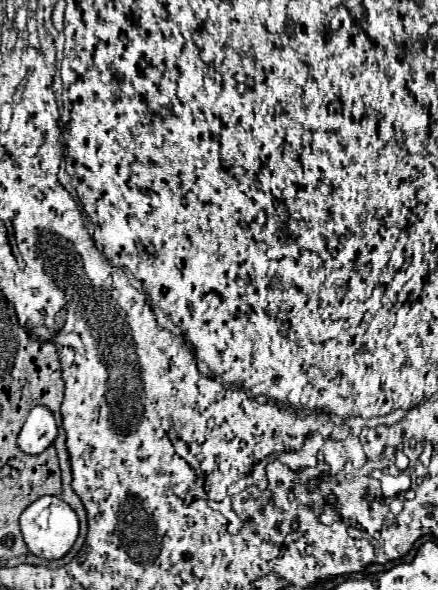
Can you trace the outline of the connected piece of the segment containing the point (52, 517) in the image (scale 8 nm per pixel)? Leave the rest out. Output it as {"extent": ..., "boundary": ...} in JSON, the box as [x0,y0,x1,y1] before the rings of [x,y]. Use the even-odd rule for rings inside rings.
{"extent":[21,496,79,560],"boundary":[[[41,496],[21,514],[21,534],[31,554],[43,560],[57,560],[63,558],[75,544],[79,534],[79,520],[77,514],[71,510],[71,506],[65,504],[61,498]]]}

